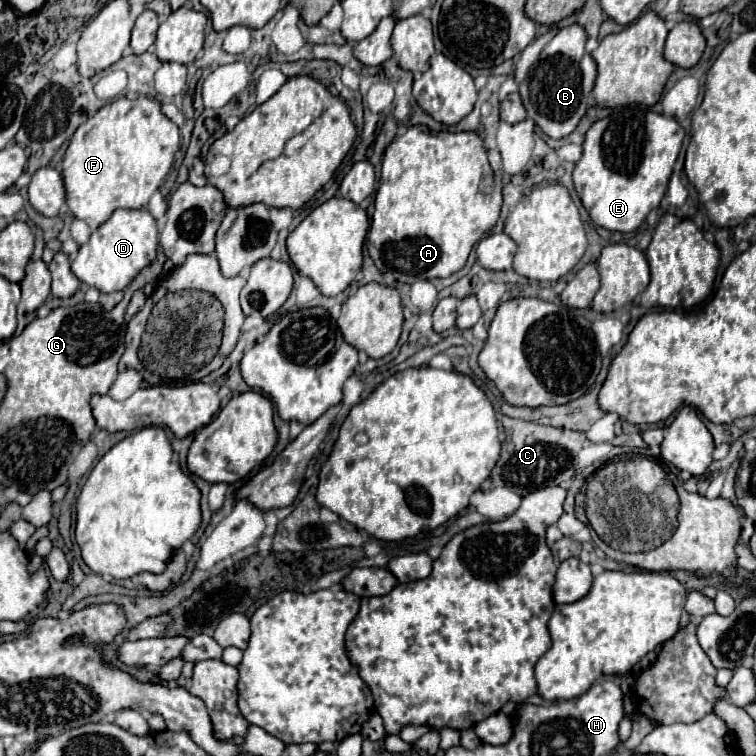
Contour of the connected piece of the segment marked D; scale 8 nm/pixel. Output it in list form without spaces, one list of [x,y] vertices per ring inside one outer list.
[[[118,209],[104,225],[100,225],[86,245],[80,247],[72,261],[74,275],[100,293],[126,289],[132,279],[156,259],[158,229],[156,219],[146,209]]]

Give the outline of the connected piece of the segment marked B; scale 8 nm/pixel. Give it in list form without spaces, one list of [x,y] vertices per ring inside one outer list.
[[[576,23],[556,31],[556,35],[554,29],[550,29],[520,53],[520,61],[516,65],[514,77],[520,85],[520,97],[528,117],[532,117],[536,125],[552,139],[570,135],[586,113],[586,103],[596,81],[596,63],[586,53],[584,43],[586,31]]]

